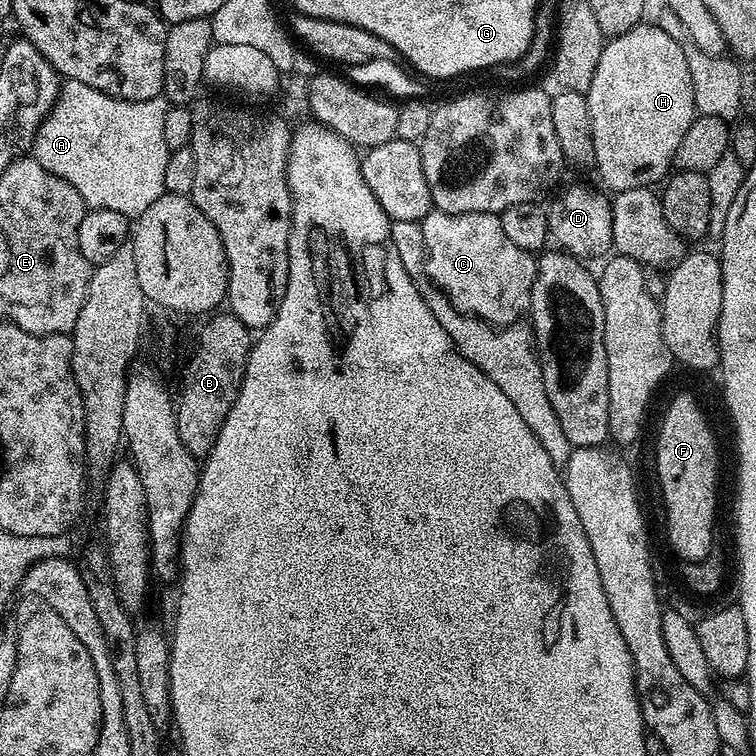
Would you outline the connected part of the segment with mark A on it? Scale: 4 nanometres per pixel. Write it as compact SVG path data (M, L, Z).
M64 80L54 106L36 132L31 155L39 164L46 166L50 174L70 182L89 209L118 210L118 214L123 216L138 217L142 210L146 210L146 206L158 202L158 198L165 195L166 162L170 149L166 142L164 123L169 107L163 95L146 102L130 102L102 94L102 90L86 86L86 82Z

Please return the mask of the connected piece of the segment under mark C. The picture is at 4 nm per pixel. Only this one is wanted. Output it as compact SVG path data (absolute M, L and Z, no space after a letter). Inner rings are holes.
M428 212L419 221L424 239L424 272L427 279L441 292L447 294L452 305L467 316L477 316L479 320L493 326L511 326L521 319L520 315L530 309L530 294L536 277L537 257L526 250L518 250L502 230L502 222L495 212Z

